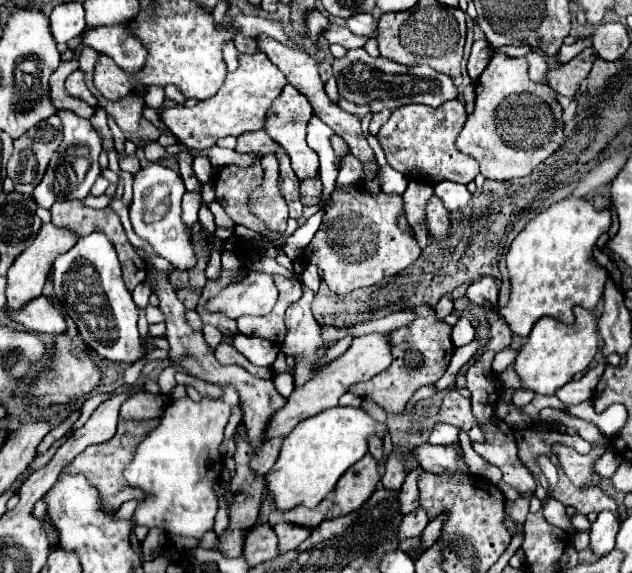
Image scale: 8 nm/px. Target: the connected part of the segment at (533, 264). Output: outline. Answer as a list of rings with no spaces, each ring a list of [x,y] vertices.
[[[577,195],[553,203],[525,225],[507,251],[507,269],[511,277],[509,305],[497,308],[515,335],[527,337],[535,321],[545,315],[573,325],[575,305],[595,309],[609,273],[593,259],[593,249],[609,227],[611,209],[605,207],[597,211],[591,199]]]

